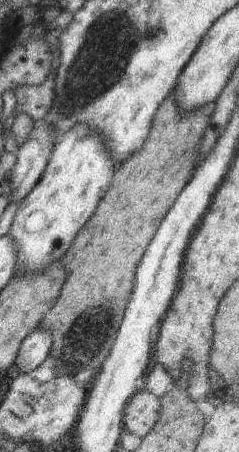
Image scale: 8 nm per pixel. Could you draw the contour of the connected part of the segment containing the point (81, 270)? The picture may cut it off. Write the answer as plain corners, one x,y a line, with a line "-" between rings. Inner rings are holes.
174,89
158,107
149,128
148,139
128,160
115,170
112,182
98,203
96,212
79,231
71,247
62,257
62,266
66,273
64,284
55,305
40,321
39,327
51,332
52,346
50,356
55,362
55,371
59,376
76,377
85,374
95,377
102,361
107,359
110,347
124,316
135,279
135,269
139,265
146,247
158,230
161,220
168,209
188,184
196,167
196,149
204,129
212,118
214,103
181,114
174,101

